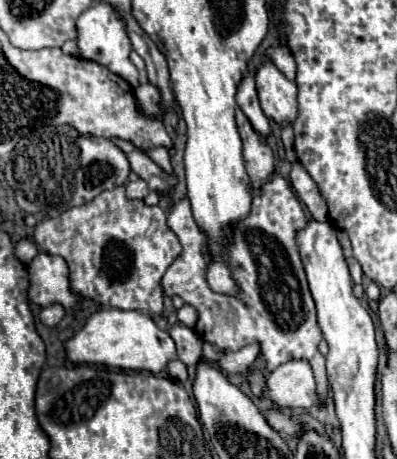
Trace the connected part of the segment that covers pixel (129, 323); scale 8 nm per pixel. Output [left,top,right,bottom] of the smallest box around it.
[66,309,176,373]

